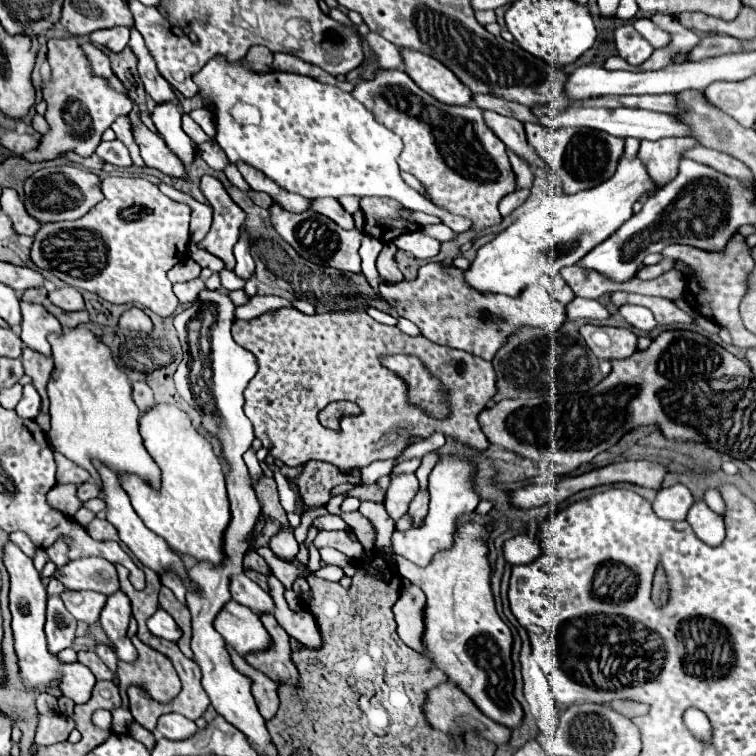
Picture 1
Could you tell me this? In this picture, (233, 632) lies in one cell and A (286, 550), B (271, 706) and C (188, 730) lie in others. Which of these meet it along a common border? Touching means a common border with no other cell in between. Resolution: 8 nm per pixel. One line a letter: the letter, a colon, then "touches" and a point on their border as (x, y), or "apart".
A: apart
B: touches (235, 650)
C: apart

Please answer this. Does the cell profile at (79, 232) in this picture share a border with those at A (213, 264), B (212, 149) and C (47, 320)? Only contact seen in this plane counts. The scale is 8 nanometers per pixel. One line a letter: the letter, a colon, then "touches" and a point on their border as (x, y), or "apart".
A: touches (188, 248)
B: apart
C: apart

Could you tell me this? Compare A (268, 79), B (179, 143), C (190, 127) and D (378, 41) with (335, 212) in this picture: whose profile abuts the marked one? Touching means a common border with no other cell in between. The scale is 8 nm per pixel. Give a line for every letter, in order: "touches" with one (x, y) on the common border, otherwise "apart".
A: touches (323, 196)
B: apart
C: apart
D: apart

